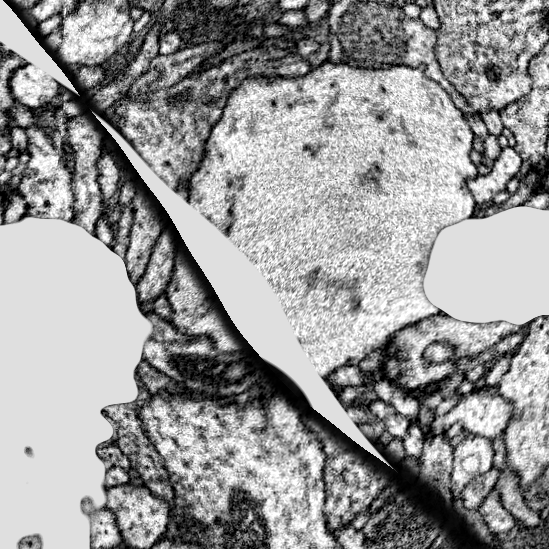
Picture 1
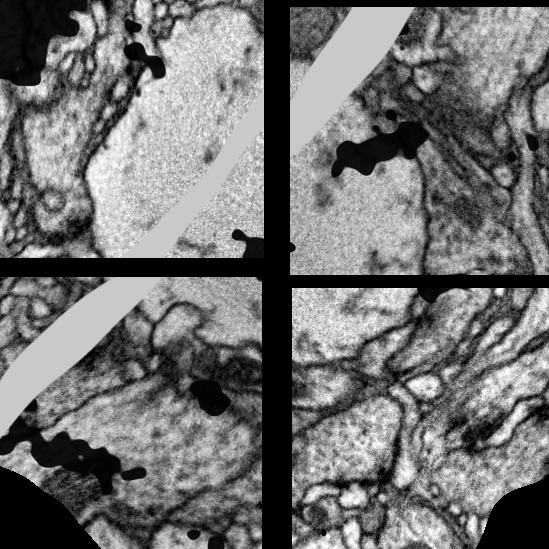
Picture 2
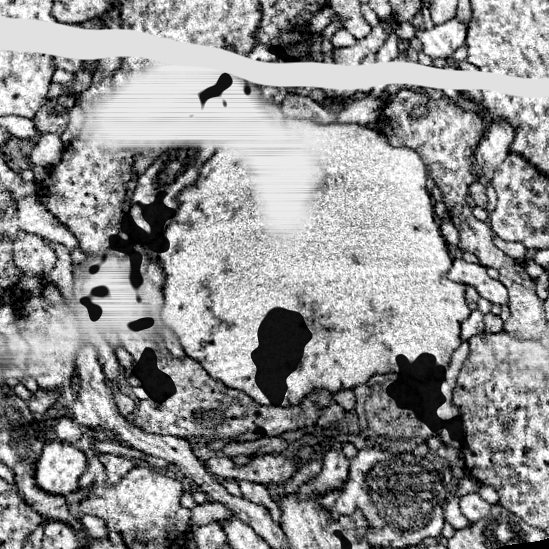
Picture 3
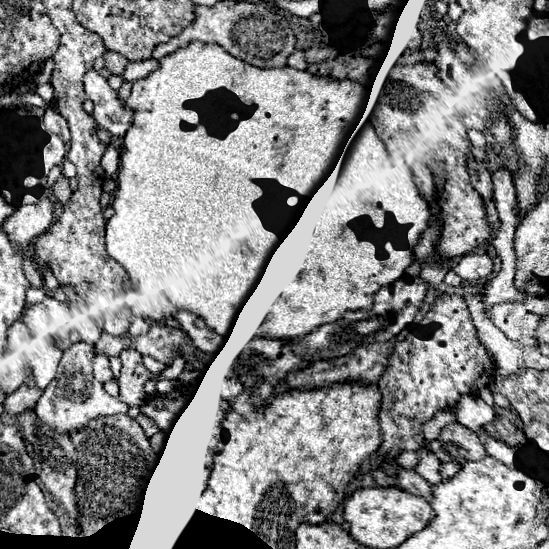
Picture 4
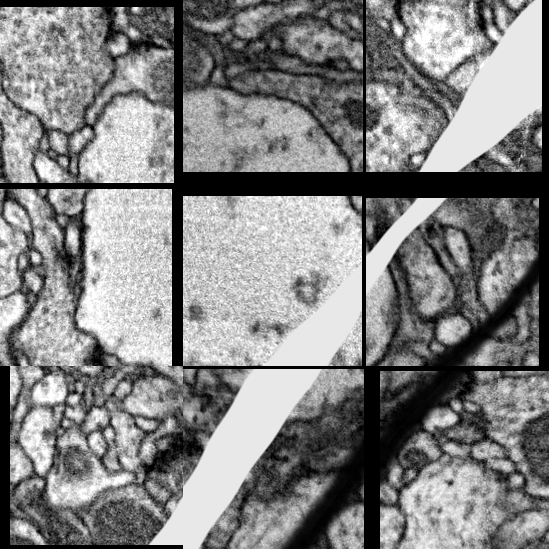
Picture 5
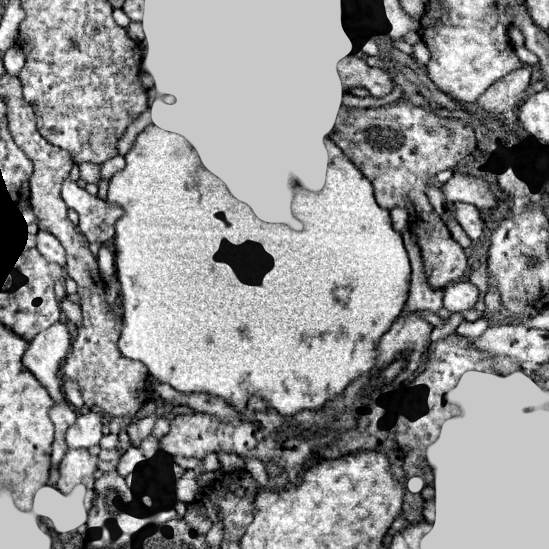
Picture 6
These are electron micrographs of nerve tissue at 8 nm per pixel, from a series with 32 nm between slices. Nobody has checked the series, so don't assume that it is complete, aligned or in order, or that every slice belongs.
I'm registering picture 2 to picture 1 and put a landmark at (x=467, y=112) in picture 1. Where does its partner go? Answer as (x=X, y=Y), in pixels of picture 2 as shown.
(x=188, y=4)

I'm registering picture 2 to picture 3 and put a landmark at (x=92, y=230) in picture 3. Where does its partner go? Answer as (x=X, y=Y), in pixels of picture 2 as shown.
(x=384, y=419)

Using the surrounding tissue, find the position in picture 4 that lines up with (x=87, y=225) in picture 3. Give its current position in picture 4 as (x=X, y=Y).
(x=455, y=320)

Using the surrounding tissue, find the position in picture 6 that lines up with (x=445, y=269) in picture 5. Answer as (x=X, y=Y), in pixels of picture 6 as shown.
(x=457, y=243)

